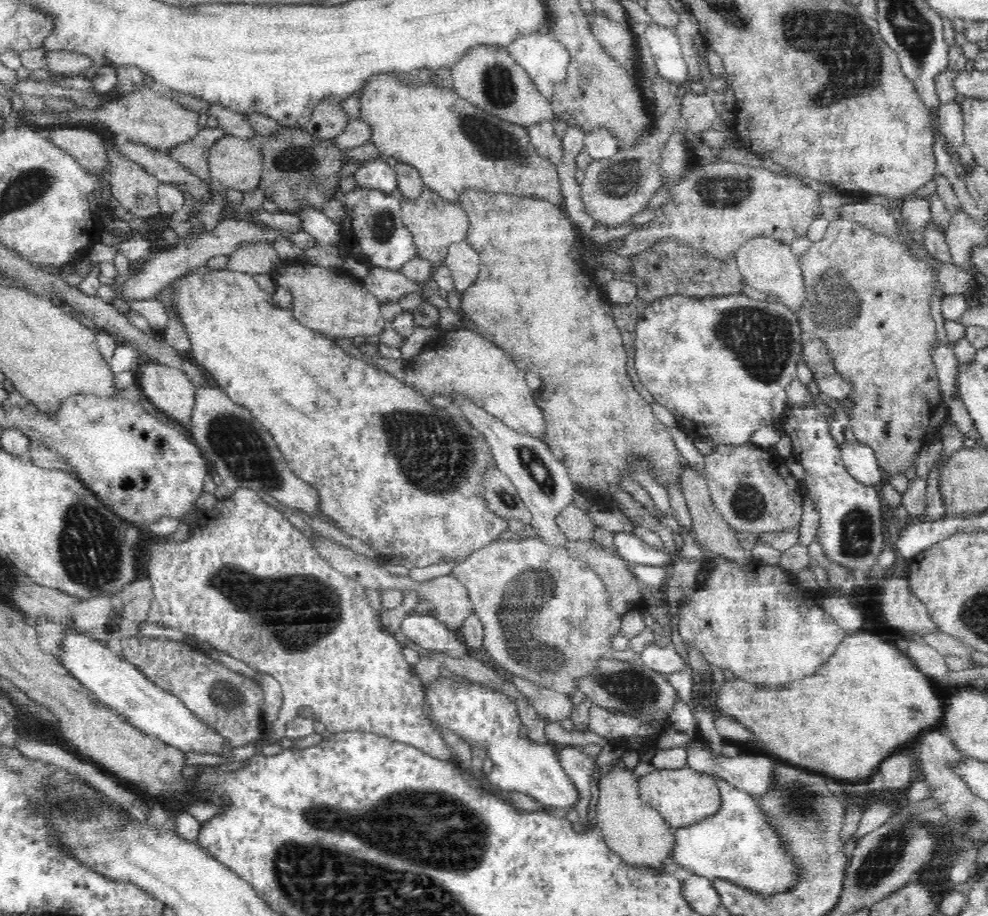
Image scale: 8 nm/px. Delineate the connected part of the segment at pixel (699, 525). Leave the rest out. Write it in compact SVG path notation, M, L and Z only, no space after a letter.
M685 465L684 470L681 471L680 485L682 485L681 491L686 498L686 503L688 504L688 509L695 526L697 542L702 544L701 548L717 552L719 556L725 557L729 561L736 561L748 566L754 560L753 554L742 548L740 543L738 543L736 532L730 528L730 525L718 513L716 507L714 507L712 494L710 494L709 486L706 484L703 474Z

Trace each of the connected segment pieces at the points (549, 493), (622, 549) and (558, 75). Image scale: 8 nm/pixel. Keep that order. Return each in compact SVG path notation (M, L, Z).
M460 396L457 411L462 413L472 426L476 426L476 430L484 432L486 442L494 452L494 458L498 462L500 471L506 474L517 488L518 495L533 516L531 524L543 542L556 546L567 544L568 538L560 530L556 517L566 506L573 503L573 494L576 490L570 473L553 456L548 445L533 436L524 435L508 428L503 421L492 417L480 406L473 404L472 400L465 400L463 396Z
M615 532L613 545L617 553L632 564L661 566L669 568L671 560L664 551L660 551L632 532Z
M542 32L516 38L506 49L510 56L528 73L540 94L552 102L554 87L566 78L571 61L570 53L564 48L564 45L554 39L549 32Z

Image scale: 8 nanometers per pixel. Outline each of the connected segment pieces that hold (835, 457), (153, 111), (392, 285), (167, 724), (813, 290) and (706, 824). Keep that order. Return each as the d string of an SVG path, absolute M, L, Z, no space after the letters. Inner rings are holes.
M816 398L806 406L788 402L774 426L790 434L793 460L804 467L803 482L820 515L817 540L827 556L848 569L860 568L866 575L875 576L879 572L875 566L876 558L886 545L882 536L885 514L882 514L881 496L877 487L864 486L848 473L842 459L842 448L832 437L828 414L817 404Z
M146 86L128 94L120 101L104 103L97 109L88 109L85 106L75 107L73 110L56 112L55 110L42 110L34 112L24 109L20 112L21 120L34 127L44 127L48 124L59 123L88 123L103 124L114 135L122 136L132 142L144 144L152 149L165 152L184 142L188 142L200 129L198 125L199 113L190 110L178 103L171 96L166 95L156 86Z
M368 264L368 273L362 284L379 300L379 302L398 302L400 296L418 292L424 302L428 303L428 295L420 283L410 280L400 271L388 270L380 266Z
M66 627L61 662L71 675L94 692L102 703L108 704L109 707L114 706L118 712L126 714L129 723L134 724L144 734L156 737L186 753L213 754L227 759L233 756L232 750L235 746L224 741L223 736L213 732L211 726L204 721L198 720L178 697L156 686L136 665L120 661L116 653L105 644L100 644L100 641L90 640L89 636Z
M905 199L901 217L896 220L898 237L888 237L850 219L834 219L820 241L813 241L806 254L799 257L805 280L806 300L796 310L802 333L820 339L832 356L836 371L852 382L850 425L857 443L868 446L876 456L884 482L907 473L919 464L921 449L941 435L949 416L949 406L943 400L933 350L938 344L936 323L930 302L933 296L933 268L913 250L913 236L924 234L931 220L930 200Z
M718 779L721 806L710 817L700 822L674 829L672 859L694 875L706 878L724 878L733 884L749 888L762 896L784 893L794 886L794 865L786 853L780 837L766 822L766 815L752 795L738 790L732 784Z

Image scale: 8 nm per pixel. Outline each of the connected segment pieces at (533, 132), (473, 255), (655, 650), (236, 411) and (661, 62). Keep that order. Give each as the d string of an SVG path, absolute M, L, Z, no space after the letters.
M544 120L527 128L532 146L538 155L554 163L557 168L561 165L563 157L562 139L556 136L552 120Z
M467 240L451 244L444 264L451 270L455 280L455 291L465 292L477 278L481 265L478 253Z
M655 639L646 644L639 656L644 665L662 674L669 675L684 668L684 660L674 646L660 646Z
M201 387L195 390L195 405L193 406L190 434L193 436L194 444L200 447L205 460L214 464L216 474L223 480L215 490L215 495L219 500L227 499L236 494L238 487L250 487L257 493L266 492L270 497L276 499L281 504L300 509L310 516L318 516L320 503L318 491L307 482L298 478L294 471L287 464L287 460L280 453L277 443L273 440L268 430L260 424L245 406L236 404L224 389L219 387Z
M652 23L646 28L643 39L647 42L646 47L650 50L652 62L660 76L670 83L684 83L687 62L677 34L671 28Z

